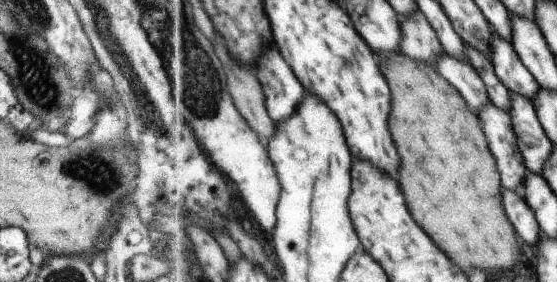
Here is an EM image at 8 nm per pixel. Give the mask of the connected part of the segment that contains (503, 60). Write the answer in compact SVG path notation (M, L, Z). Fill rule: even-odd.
M492 32L490 41L490 57L495 66L496 74L512 93L526 95L534 100L535 94L541 89L536 77L522 62L512 41L502 38L500 34Z

